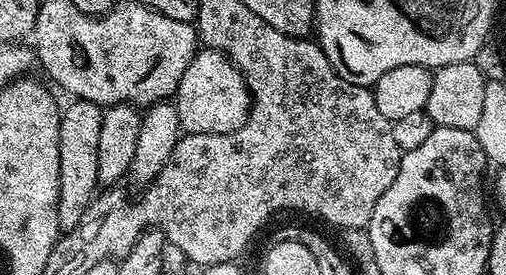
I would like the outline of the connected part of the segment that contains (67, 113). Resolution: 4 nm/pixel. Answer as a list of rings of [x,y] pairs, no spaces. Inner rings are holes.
[[[78,99],[70,102],[72,105],[62,110],[59,118],[59,198],[57,199],[57,219],[60,230],[66,231],[77,227],[81,223],[81,215],[89,207],[89,203],[97,195],[99,176],[97,175],[97,138],[101,135],[101,119],[103,109],[100,106],[80,101]]]

